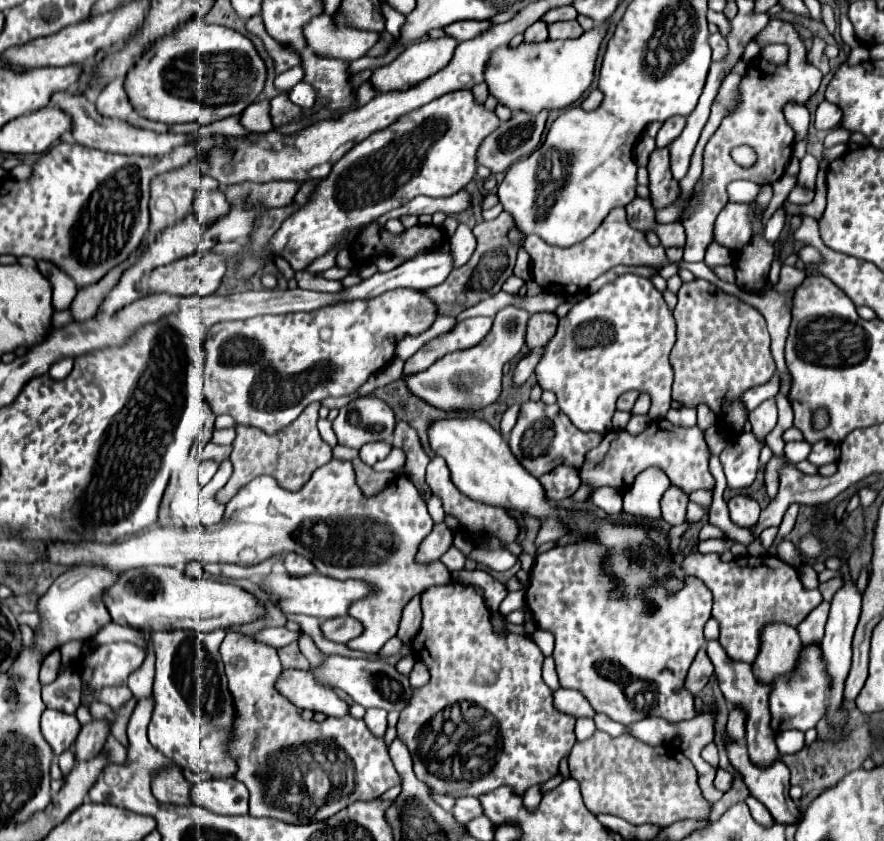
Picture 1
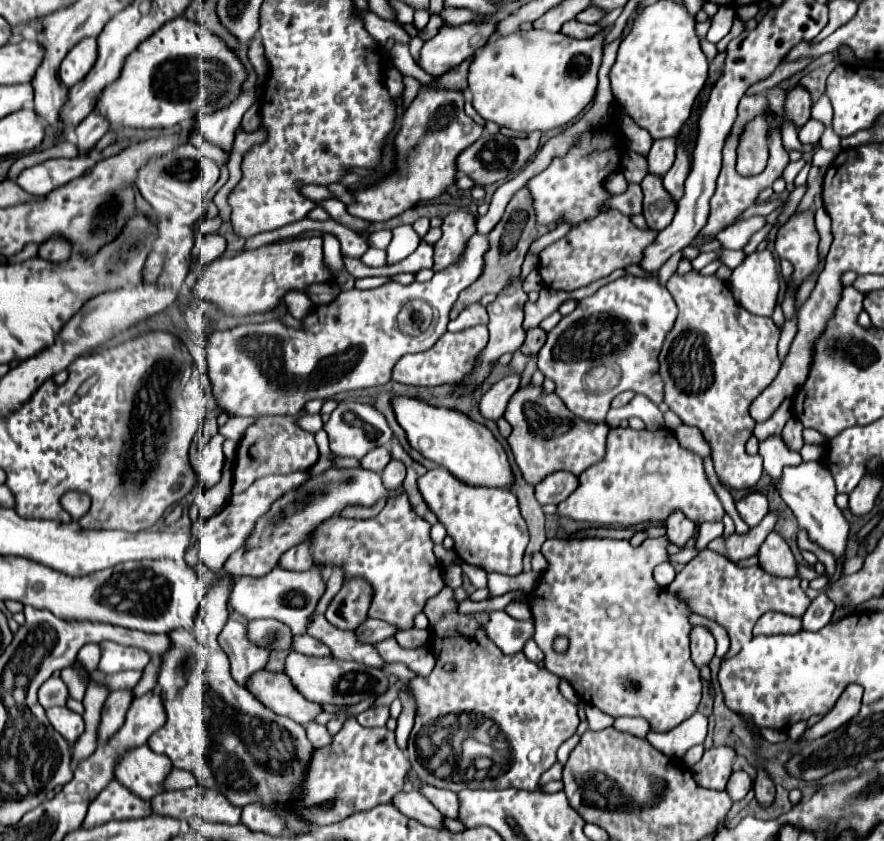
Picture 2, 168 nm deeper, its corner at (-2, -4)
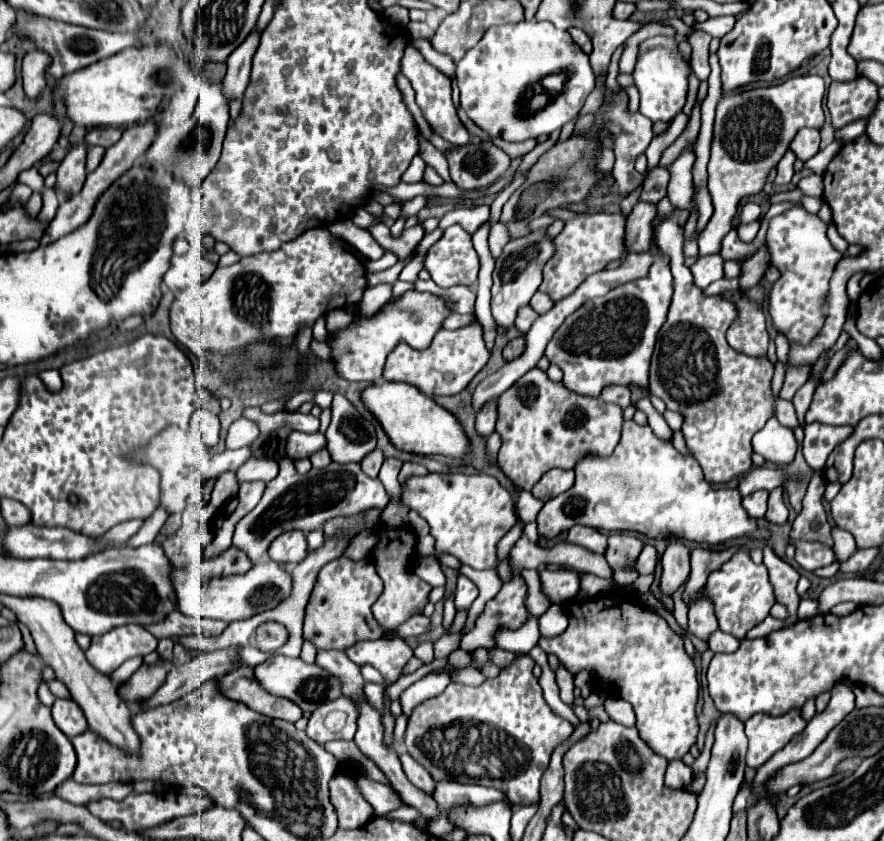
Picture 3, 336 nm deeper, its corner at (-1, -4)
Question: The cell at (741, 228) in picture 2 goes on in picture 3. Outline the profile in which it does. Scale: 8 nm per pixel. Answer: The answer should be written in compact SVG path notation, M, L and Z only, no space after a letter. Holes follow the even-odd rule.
M754 202L744 204L744 208L742 208L742 212L740 212L742 224L748 224L748 222L758 220L758 216L760 216L760 214L762 214L762 210L760 210L760 206L758 206L758 204L754 204Z

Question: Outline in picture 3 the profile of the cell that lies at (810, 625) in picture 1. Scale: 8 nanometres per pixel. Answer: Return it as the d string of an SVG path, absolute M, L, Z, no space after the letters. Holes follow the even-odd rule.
M802 598L800 600L800 608L798 608L798 618L806 620L806 618L812 618L818 614L818 602L816 600L806 600Z

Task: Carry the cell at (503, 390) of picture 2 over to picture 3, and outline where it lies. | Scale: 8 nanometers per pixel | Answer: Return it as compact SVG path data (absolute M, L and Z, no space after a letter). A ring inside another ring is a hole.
M490 400L484 404L484 408L476 416L476 432L482 438L488 438L494 432L496 424L496 400Z

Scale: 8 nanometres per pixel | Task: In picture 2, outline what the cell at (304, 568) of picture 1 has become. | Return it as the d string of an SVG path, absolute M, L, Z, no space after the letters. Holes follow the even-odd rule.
M297 544L297 546L289 548L289 552L285 552L285 556L281 556L279 566L289 568L293 572L311 570L313 568L313 558L309 554L309 546L307 544Z

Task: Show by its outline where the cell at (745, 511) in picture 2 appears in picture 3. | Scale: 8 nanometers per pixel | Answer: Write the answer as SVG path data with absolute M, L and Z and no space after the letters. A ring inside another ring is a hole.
M756 490L750 496L742 498L742 506L748 510L748 514L752 518L764 518L766 502L768 502L768 492L764 492L764 490Z

